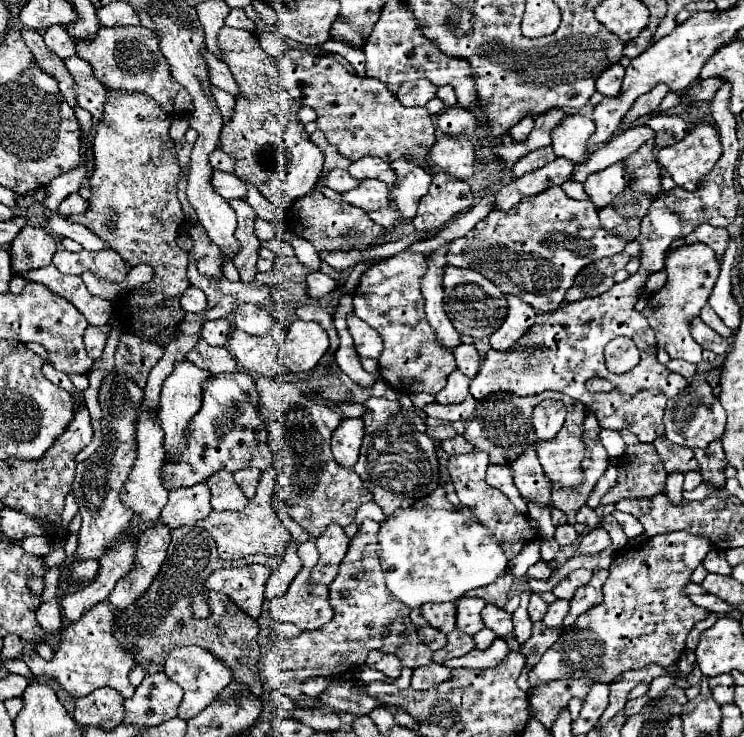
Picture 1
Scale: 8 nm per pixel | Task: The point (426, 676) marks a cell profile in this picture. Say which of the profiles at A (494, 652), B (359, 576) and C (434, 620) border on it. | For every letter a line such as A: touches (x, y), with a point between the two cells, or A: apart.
A: touches (446, 667)
B: touches (423, 666)
C: apart

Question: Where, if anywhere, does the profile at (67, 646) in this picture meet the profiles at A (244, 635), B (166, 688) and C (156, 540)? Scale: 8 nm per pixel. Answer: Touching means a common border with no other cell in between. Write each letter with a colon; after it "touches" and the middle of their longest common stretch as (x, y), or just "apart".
A: touches (119, 642)
B: touches (132, 695)
C: touches (111, 606)

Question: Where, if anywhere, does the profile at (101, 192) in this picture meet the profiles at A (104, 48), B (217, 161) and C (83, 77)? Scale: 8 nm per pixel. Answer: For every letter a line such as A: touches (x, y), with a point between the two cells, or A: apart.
A: touches (147, 95)
B: apart
C: touches (103, 104)

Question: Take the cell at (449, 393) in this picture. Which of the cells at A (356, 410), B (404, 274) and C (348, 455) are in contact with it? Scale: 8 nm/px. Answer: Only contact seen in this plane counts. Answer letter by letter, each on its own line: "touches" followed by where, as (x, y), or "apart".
A: apart
B: touches (446, 381)
C: apart

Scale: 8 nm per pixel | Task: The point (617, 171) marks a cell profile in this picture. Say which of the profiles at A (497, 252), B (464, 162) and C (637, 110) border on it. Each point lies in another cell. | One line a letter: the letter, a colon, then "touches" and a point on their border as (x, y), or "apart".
A: touches (594, 205)
B: apart
C: apart

